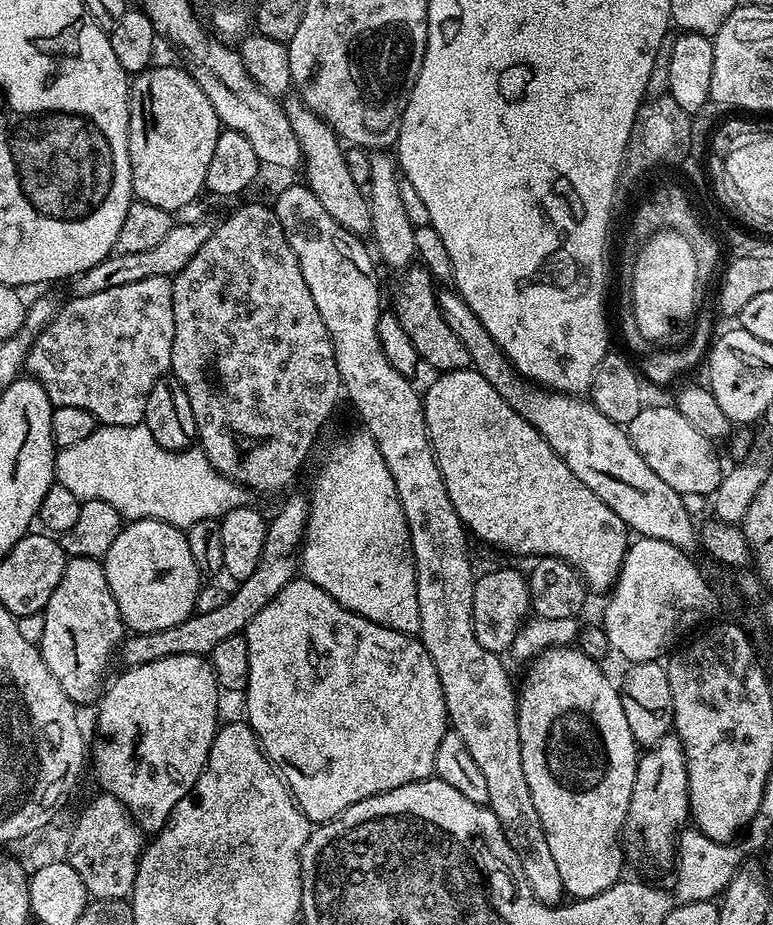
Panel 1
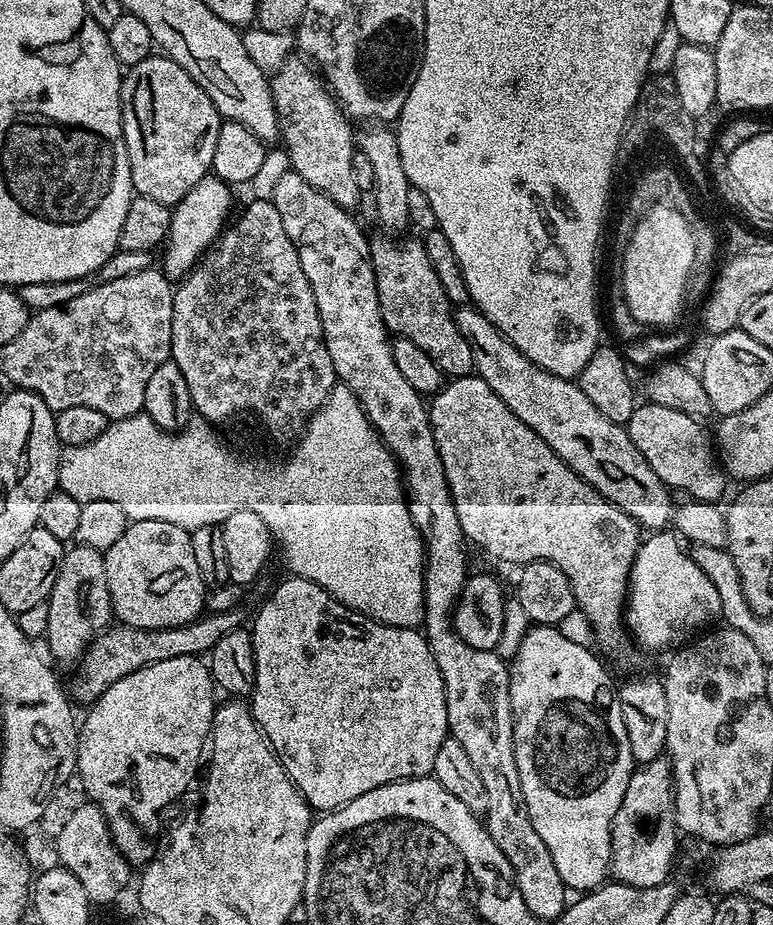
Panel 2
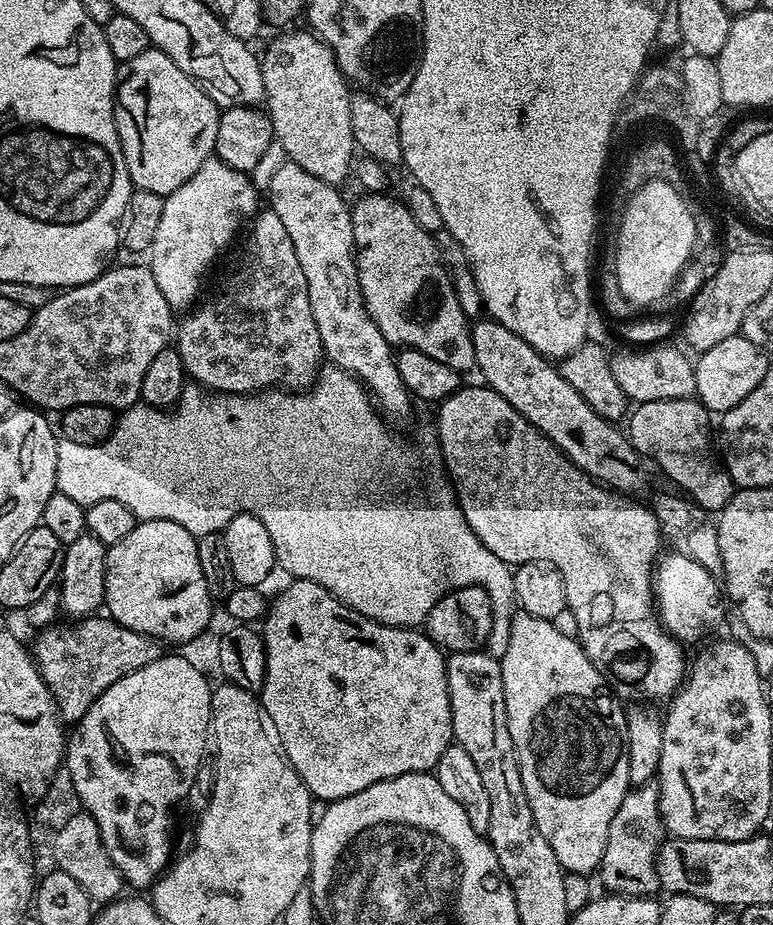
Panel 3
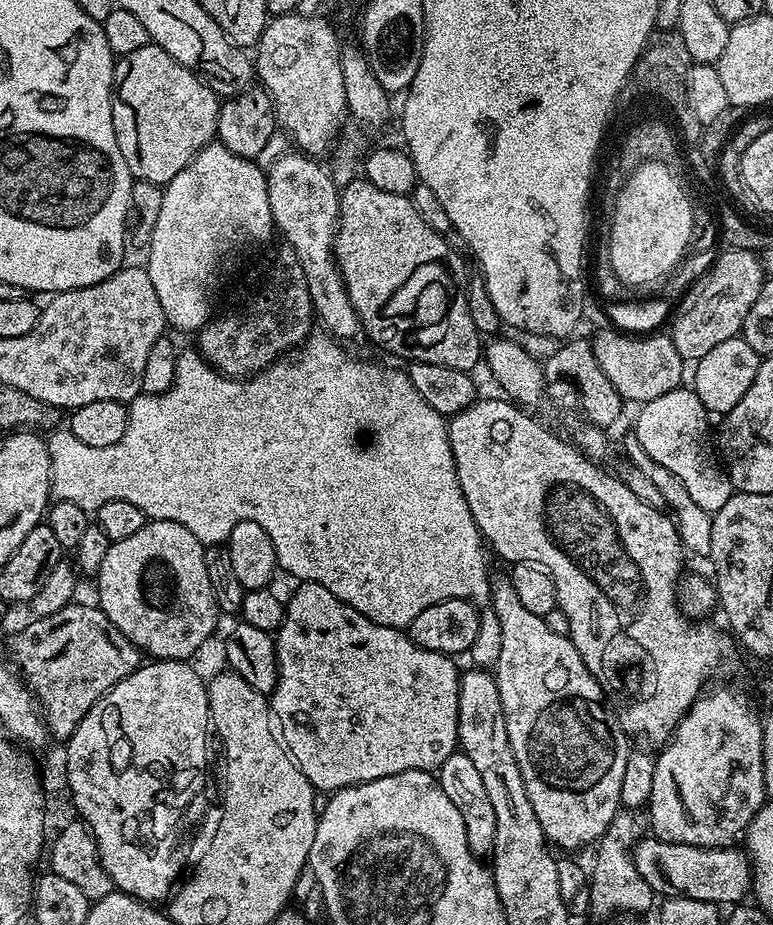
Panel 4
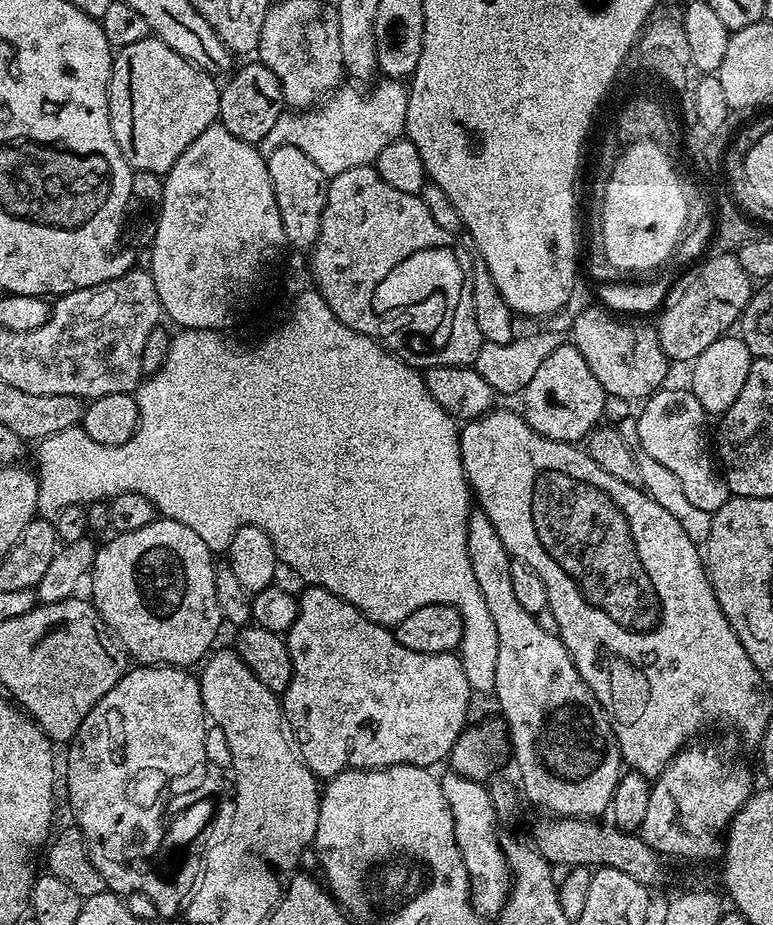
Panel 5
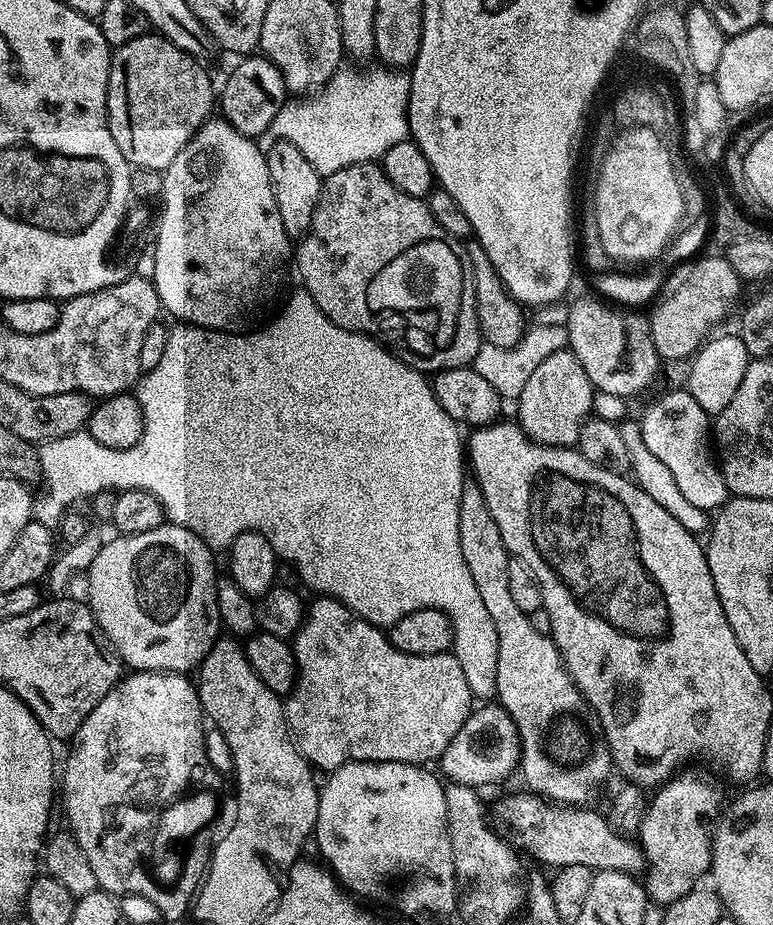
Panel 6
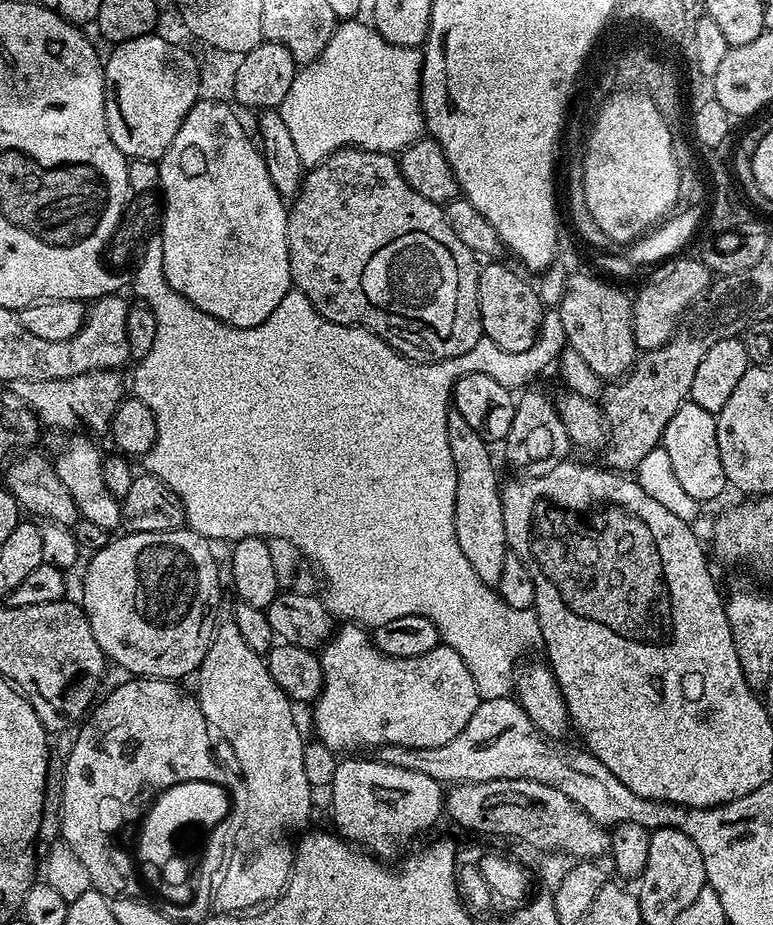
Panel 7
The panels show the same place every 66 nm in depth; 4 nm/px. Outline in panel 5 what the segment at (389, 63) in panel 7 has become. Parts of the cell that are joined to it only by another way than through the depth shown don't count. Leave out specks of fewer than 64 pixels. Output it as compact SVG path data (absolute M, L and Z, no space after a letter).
M381 79L379 83L367 90L361 90L356 86L344 87L337 87L315 110L285 111L284 115L278 118L278 122L274 122L270 134L266 134L266 138L260 140L258 147L261 156L267 158L270 154L274 154L278 146L293 144L298 146L298 150L302 150L302 154L306 154L306 158L312 159L314 166L318 166L318 170L322 170L324 176L331 178L342 174L342 170L372 164L378 158L378 154L382 154L382 150L390 146L390 142L399 140L405 135L408 90L399 79Z

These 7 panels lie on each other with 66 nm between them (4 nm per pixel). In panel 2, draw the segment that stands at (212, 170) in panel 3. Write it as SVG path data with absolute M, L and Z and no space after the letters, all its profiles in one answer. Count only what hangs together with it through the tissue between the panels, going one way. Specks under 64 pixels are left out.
M209 174L190 190L190 194L186 194L186 198L182 198L179 204L172 208L172 221L168 227L166 247L163 249L164 264L162 263L163 271L169 277L187 276L201 256L215 244L229 219L228 211L232 208L231 191L233 192L233 189L219 176Z

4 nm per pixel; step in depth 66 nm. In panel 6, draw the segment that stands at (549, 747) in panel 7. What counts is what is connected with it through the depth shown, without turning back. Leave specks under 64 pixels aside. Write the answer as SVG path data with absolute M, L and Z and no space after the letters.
M484 702L468 715L462 730L458 730L458 734L454 734L454 742L450 742L450 746L446 746L446 750L438 759L438 766L440 766L438 772L445 781L453 784L465 784L480 790L483 789L483 784L496 784L499 780L506 779L515 768L517 771L521 760L520 734L510 714L499 702Z

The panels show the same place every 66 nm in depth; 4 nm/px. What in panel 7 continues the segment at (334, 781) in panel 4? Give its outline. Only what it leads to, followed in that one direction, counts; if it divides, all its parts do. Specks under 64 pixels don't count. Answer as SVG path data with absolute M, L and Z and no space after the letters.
M344 622L335 629L319 658L324 689L311 709L312 724L316 727L317 738L328 748L356 748L359 744L393 744L407 748L446 746L446 742L450 742L465 728L466 722L474 718L474 710L480 705L478 686L474 678L470 678L466 662L462 662L460 655L447 646L414 658L390 658L377 650L371 635L359 624Z

